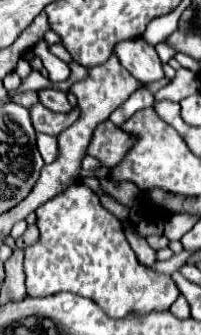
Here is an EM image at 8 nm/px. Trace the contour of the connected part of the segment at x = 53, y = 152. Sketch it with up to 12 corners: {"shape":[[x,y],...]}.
{"shape":[[37,134],[37,150],[45,164],[59,156],[57,138]]}

